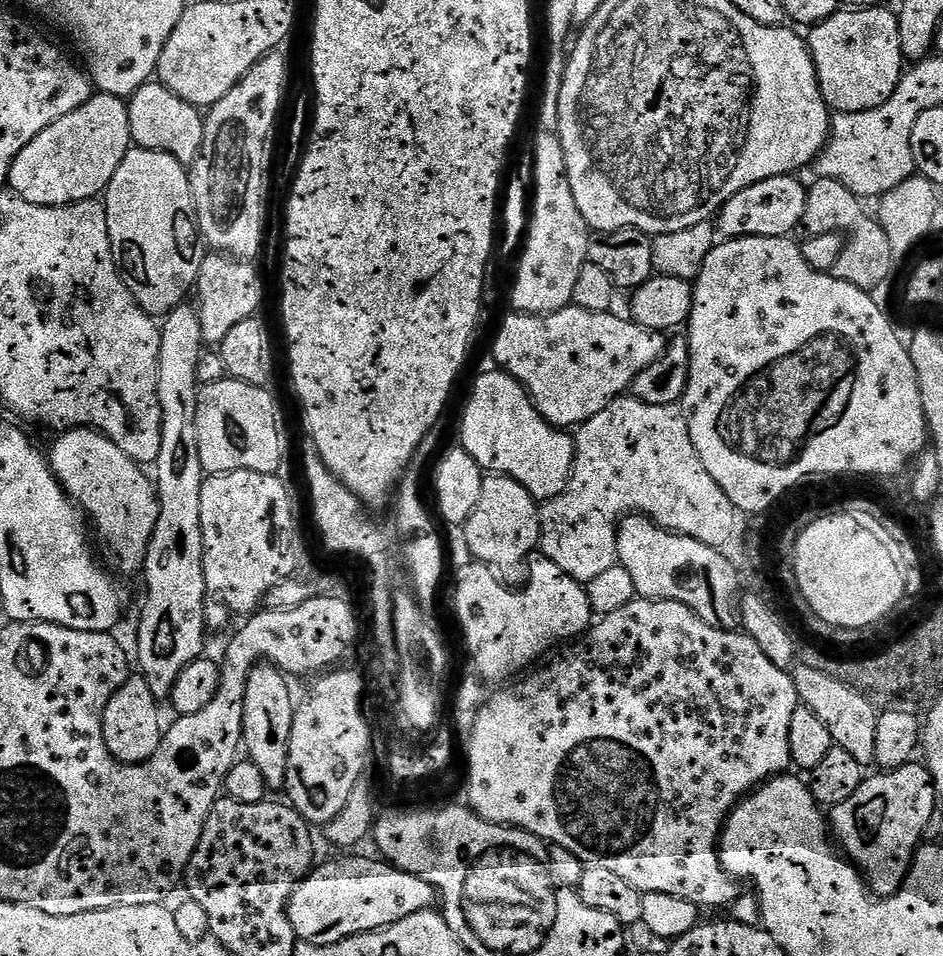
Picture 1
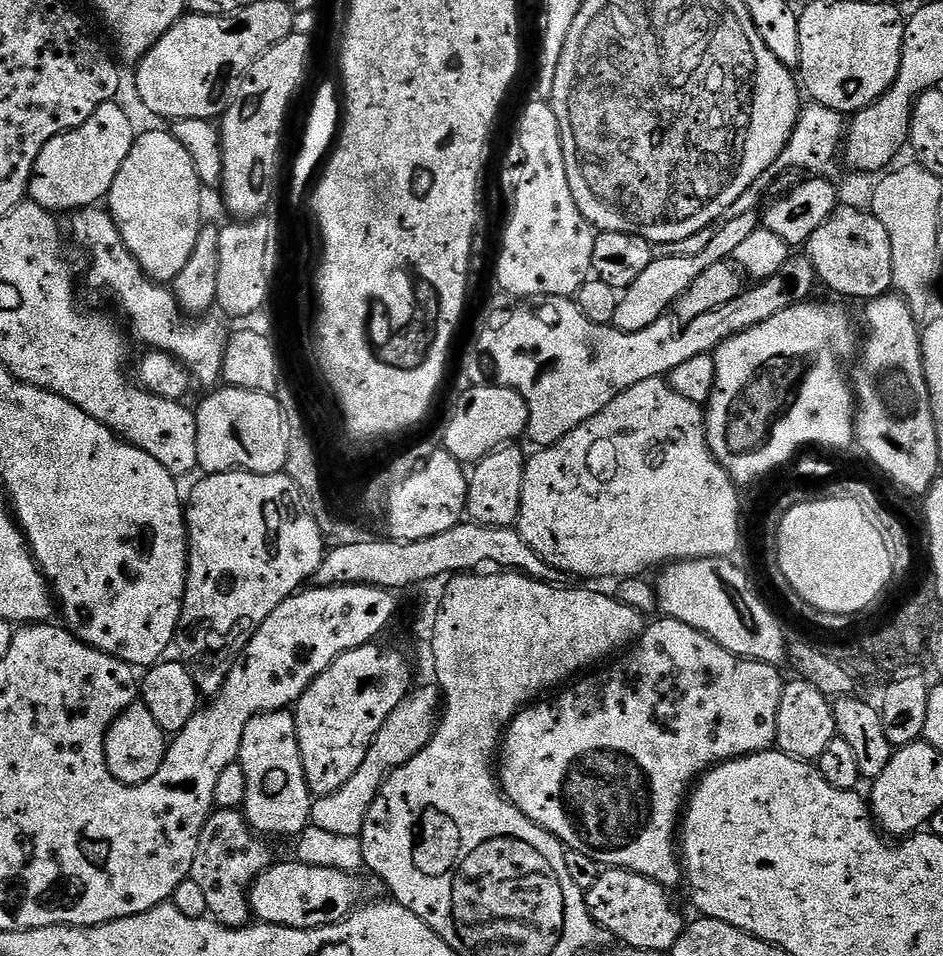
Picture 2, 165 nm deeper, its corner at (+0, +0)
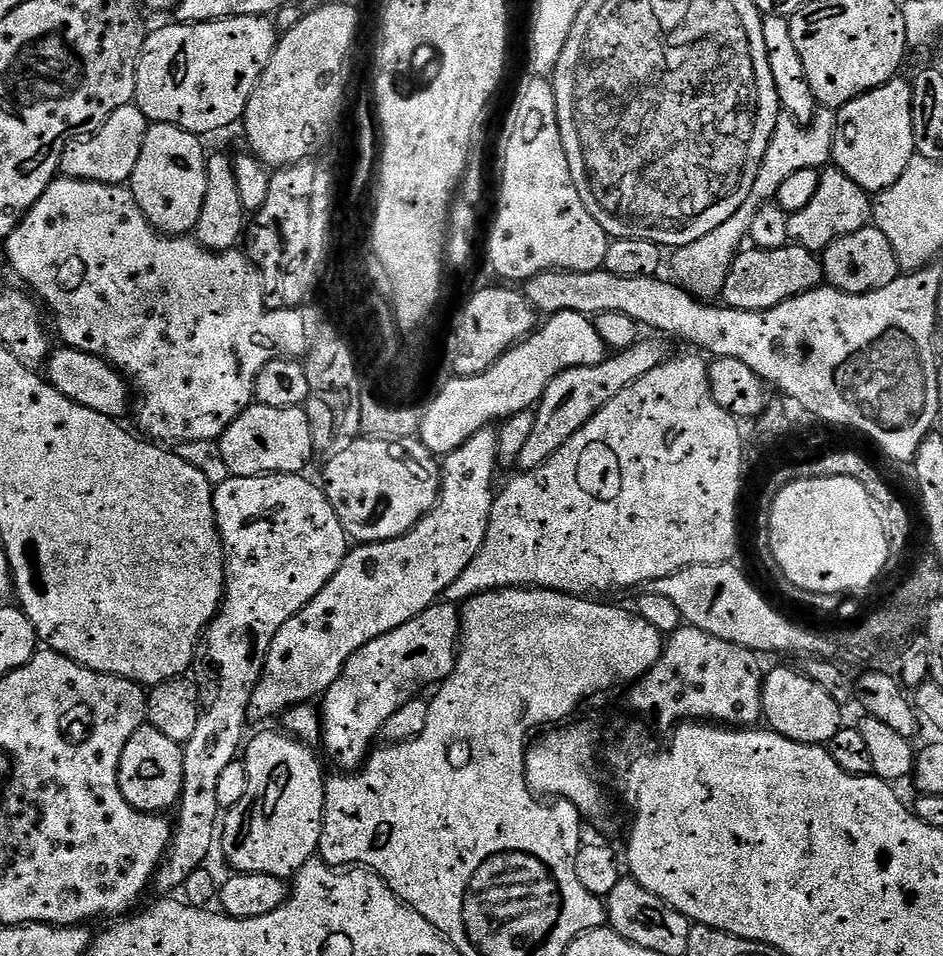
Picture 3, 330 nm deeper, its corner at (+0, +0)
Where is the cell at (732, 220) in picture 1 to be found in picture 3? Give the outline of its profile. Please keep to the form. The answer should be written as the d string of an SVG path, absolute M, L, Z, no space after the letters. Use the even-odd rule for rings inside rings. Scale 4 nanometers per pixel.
M828 167L820 172L818 190L814 198L811 198L802 210L793 212L788 217L789 241L793 245L807 248L813 254L823 253L824 249L829 248L840 236L854 234L869 227L872 220L873 197L839 168Z

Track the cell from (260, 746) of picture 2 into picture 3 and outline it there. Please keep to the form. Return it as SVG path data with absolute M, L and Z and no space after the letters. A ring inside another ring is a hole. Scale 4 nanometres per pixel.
M283 731L260 732L247 741L242 752L250 786L246 798L233 808L227 809L222 820L222 844L228 864L236 872L253 872L271 876L291 877L299 872L307 860L317 855L320 836L324 832L324 786L325 773L320 773L320 764L307 743L301 742Z

